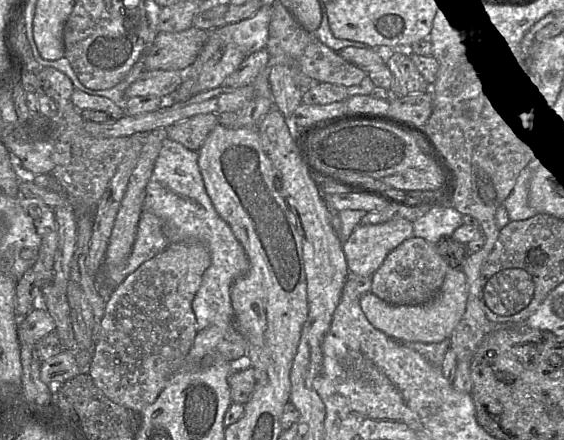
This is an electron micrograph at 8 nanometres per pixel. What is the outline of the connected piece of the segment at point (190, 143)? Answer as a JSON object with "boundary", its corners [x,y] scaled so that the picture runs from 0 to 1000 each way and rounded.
{"boundary":[[[349,259],[296,289],[294,311],[323,327],[335,341],[351,343],[387,275],[385,259]]]}

